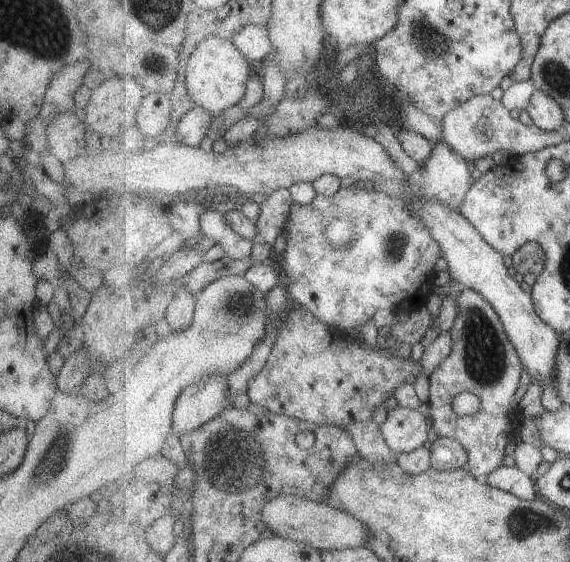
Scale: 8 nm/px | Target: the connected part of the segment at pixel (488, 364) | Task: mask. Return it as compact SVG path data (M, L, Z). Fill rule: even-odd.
M461 287L457 296L459 297L457 299L459 315L450 329L453 337L453 349L451 355L435 369L429 378L429 413L438 437L456 439L467 449L469 463L464 468L477 479L486 480L491 473L496 472L502 466L501 461L507 455L505 449L511 443L510 438L518 433L517 418L520 415L520 401L517 402L514 397L520 386L519 381L523 375L524 363L521 361L520 354L516 346L513 345L512 339L505 329L504 321L495 307L481 293L477 293L471 288ZM463 391L475 393L483 403L483 411L479 411L477 415L457 415L453 411L453 399L455 399L455 395L459 395Z

